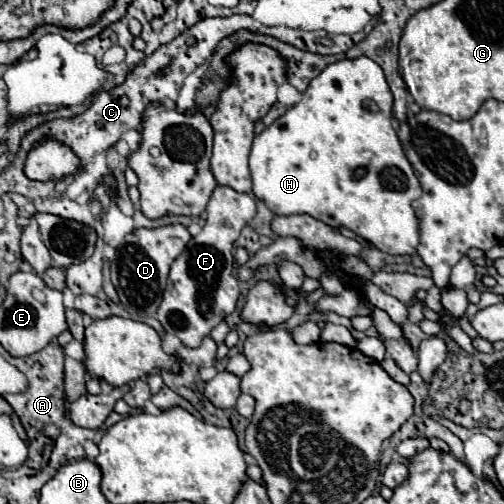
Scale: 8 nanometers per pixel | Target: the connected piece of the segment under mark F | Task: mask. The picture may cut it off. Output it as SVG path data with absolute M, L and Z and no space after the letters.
M217 185L209 205L207 223L199 235L195 235L187 249L173 261L163 301L157 309L157 319L167 333L177 335L183 345L199 347L201 339L211 333L215 325L231 315L239 301L239 281L233 267L233 243L241 229L255 217L255 201L247 193L237 193L231 187Z

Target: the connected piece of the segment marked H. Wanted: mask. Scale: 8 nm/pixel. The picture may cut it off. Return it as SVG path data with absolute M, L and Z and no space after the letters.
M359 57L359 59L345 59L345 61L337 61L331 63L323 69L323 73L319 77L315 77L307 91L303 93L303 99L293 105L291 109L287 109L285 115L281 115L271 127L263 129L255 141L253 141L253 149L249 155L249 169L251 169L251 177L253 177L253 195L257 199L261 199L275 215L311 215L323 223L327 223L329 227L335 229L347 229L351 233L355 233L361 239L367 239L369 243L373 243L377 249L391 253L391 255L413 255L417 251L419 245L419 225L417 225L417 215L411 207L413 199L421 197L421 185L413 173L411 163L407 161L401 141L397 139L395 129L391 127L391 105L393 105L393 95L389 91L389 85L385 81L383 69L371 61L369 57Z

